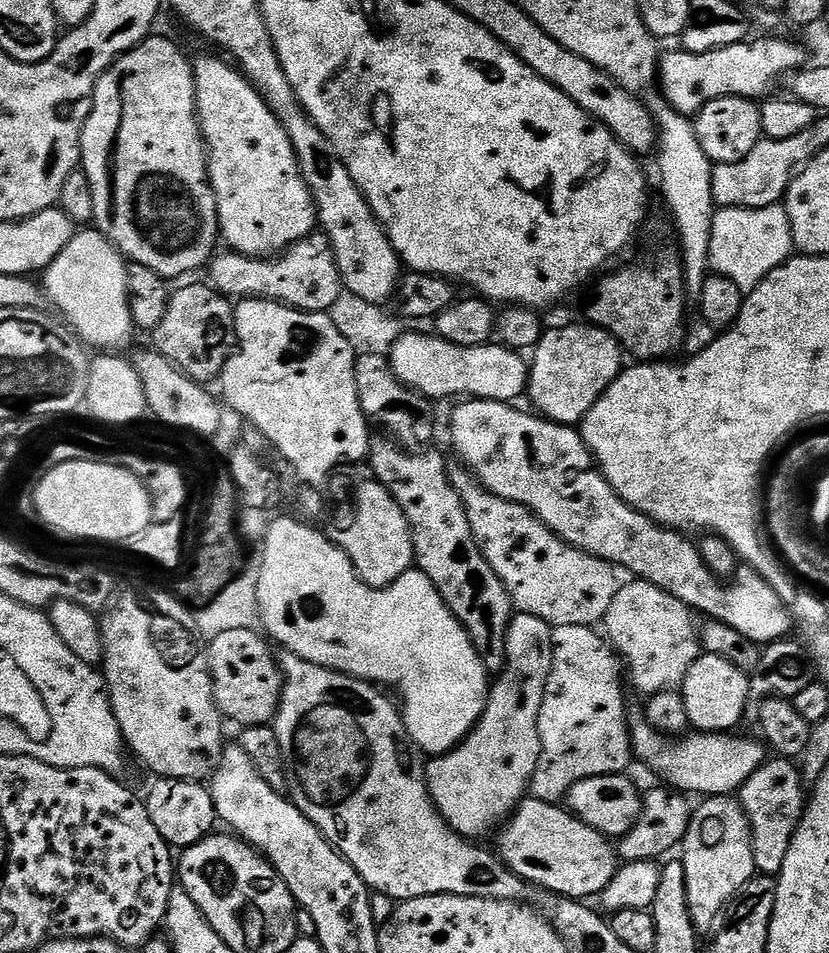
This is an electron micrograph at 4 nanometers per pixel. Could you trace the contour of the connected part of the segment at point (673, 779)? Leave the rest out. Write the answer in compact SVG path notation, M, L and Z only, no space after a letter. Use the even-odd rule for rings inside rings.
M640 714L631 717L630 731L632 751L637 761L645 763L667 787L685 794L697 792L700 798L739 793L746 778L750 778L750 774L754 774L766 759L765 745L759 739L736 736L740 734L693 731L679 738L669 738L654 730Z

